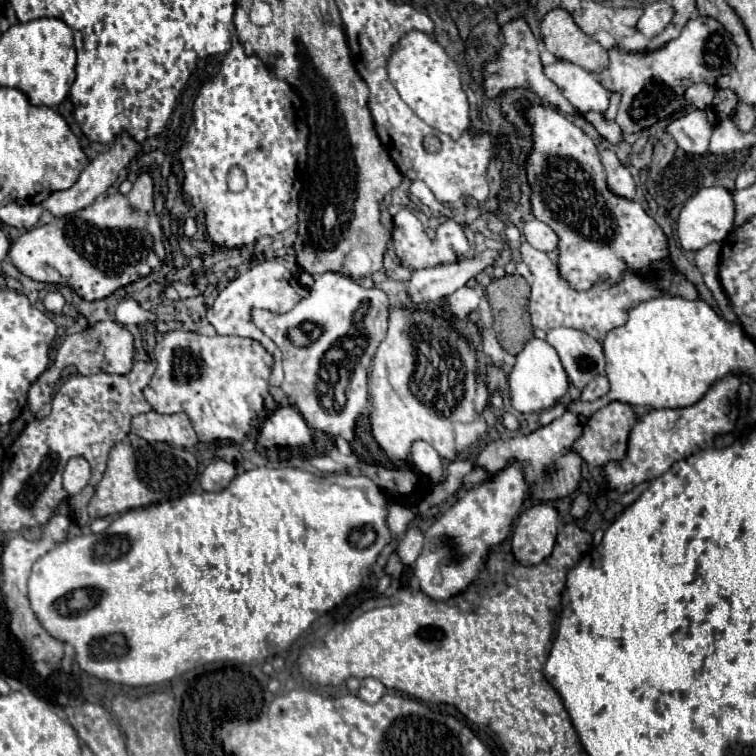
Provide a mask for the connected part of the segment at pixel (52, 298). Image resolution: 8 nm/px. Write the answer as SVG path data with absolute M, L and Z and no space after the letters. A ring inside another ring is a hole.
M53 291L53 293L47 293L45 299L43 299L43 305L47 311L61 311L63 305L65 305L65 299L59 291Z

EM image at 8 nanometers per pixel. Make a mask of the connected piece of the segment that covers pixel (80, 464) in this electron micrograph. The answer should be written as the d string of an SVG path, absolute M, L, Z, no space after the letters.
M73 457L63 473L63 487L69 495L77 495L87 483L89 483L91 471L89 471L89 463L83 457Z

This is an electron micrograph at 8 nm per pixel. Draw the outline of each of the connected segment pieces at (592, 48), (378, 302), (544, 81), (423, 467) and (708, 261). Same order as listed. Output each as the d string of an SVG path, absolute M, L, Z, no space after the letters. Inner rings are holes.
M553 9L543 17L541 37L555 57L571 61L585 71L601 73L607 67L607 51L583 33L563 9Z
M323 273L323 275L315 275L315 283L309 291L309 297L301 299L289 313L275 315L269 311L255 311L253 319L255 319L255 325L281 349L283 371L285 371L285 379L281 383L281 389L287 393L289 403L301 411L305 423L311 429L319 429L319 431L325 431L329 435L341 435L343 439L351 441L355 419L367 407L367 399L369 399L367 367L371 365L371 359L373 359L379 343L385 339L385 333L387 333L389 297L375 287L365 289L345 275ZM305 321L313 321L321 329L321 337L307 347L295 347L287 333L289 333L289 329L293 329Z
M523 19L511 21L511 23L507 23L501 29L501 33L505 37L505 47L497 53L497 61L487 63L487 67L485 67L485 83L483 83L483 87L485 87L487 97L501 95L503 91L513 89L513 87L527 87L527 89L535 91L547 103L551 103L557 109L561 109L563 113L575 113L575 109L561 95L561 91L557 89L557 85L551 79L545 77L543 65L541 65L541 59L539 59L539 51L537 51L537 39L533 37L533 33L527 27L527 23Z
M415 441L411 445L411 459L413 465L431 481L439 481L443 477L443 461L427 441Z
M709 243L707 247L703 247L695 253L695 265L703 273L703 281L709 287L709 291L713 293L723 319L727 319L729 323L735 323L737 315L733 313L733 309L731 309L731 305L723 293L723 287L719 283L719 275L717 275L719 253L721 253L721 243Z

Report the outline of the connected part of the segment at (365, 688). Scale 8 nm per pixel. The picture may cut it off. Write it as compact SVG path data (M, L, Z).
M367 677L367 679L363 679L361 681L358 690L359 697L363 699L363 701L367 701L367 703L377 703L385 693L387 693L387 689L385 689L385 685L381 683L381 681L377 681L377 679L373 679L373 677Z

